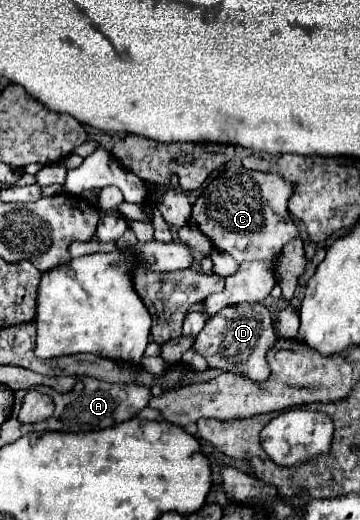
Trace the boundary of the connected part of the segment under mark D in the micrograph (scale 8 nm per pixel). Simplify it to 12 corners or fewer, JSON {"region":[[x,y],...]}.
{"region":[[263,304],[209,316],[193,348],[209,368],[269,376],[275,342]]}

